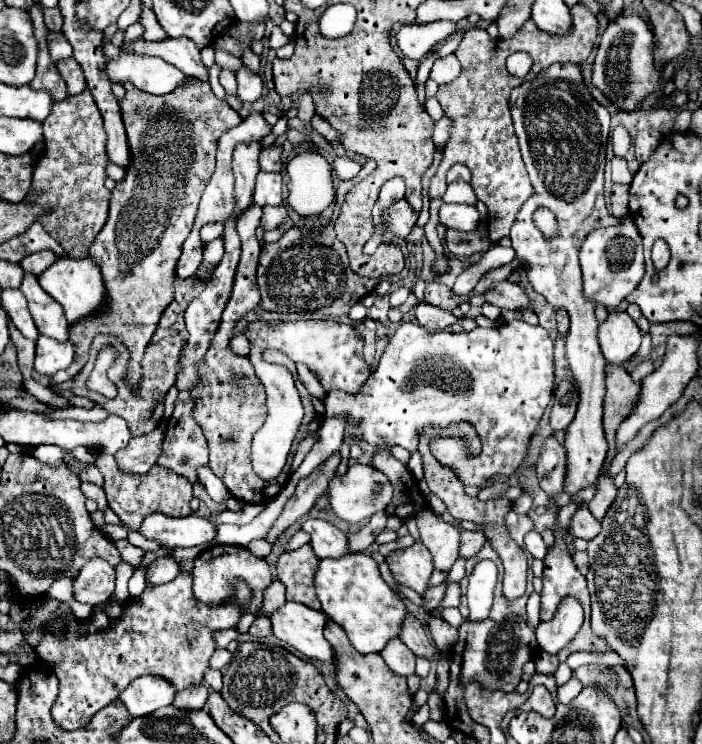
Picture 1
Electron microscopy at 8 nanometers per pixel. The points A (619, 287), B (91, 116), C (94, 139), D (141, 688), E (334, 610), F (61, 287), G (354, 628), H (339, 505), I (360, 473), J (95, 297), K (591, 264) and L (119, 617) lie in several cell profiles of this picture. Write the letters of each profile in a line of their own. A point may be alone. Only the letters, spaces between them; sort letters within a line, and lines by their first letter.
A K
B C
D
E G
F J
H I
L

